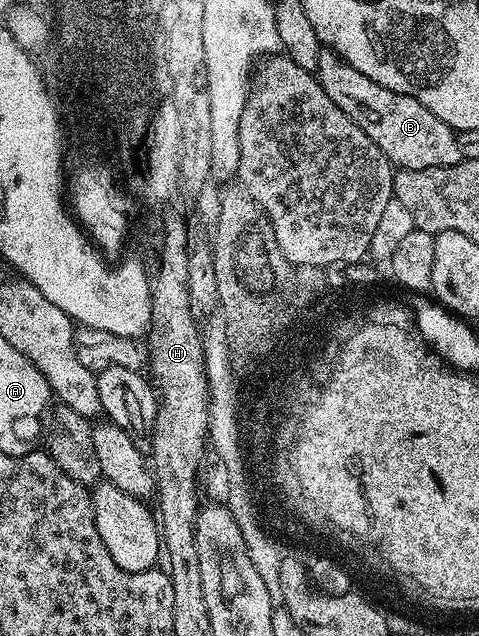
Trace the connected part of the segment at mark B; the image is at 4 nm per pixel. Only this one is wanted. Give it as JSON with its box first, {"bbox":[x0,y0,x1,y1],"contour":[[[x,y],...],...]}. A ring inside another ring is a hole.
{"bbox":[315,47,463,170],"contour":[[[322,47],[319,54],[319,66],[315,73],[319,86],[323,86],[323,94],[351,118],[387,154],[387,158],[398,169],[427,170],[455,166],[463,159],[461,142],[458,133],[453,131],[443,118],[435,118],[423,102],[411,98],[407,94],[399,94],[395,90],[387,90],[387,86],[379,86],[379,82],[371,82],[367,74],[359,74],[355,66],[351,66],[343,57],[337,56],[330,48]]]}

